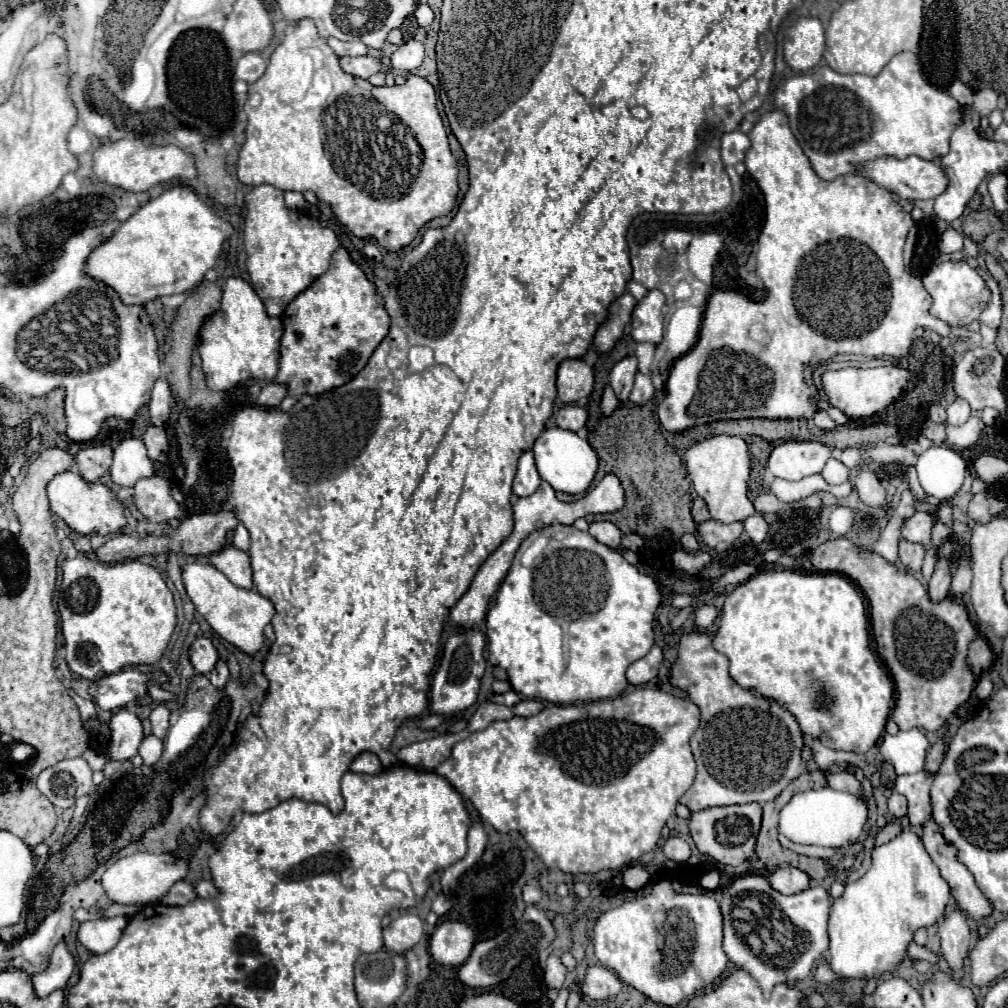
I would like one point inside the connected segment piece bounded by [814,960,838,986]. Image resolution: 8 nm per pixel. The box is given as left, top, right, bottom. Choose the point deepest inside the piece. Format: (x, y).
(824, 975)

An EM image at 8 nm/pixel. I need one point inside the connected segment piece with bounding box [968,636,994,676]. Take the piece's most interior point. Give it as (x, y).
(982, 656)

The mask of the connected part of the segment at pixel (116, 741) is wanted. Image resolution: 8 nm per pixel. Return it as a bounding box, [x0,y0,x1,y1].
[108,708,144,762]

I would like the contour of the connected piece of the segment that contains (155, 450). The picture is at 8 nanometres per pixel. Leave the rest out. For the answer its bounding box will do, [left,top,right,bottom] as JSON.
[144,426,168,462]

